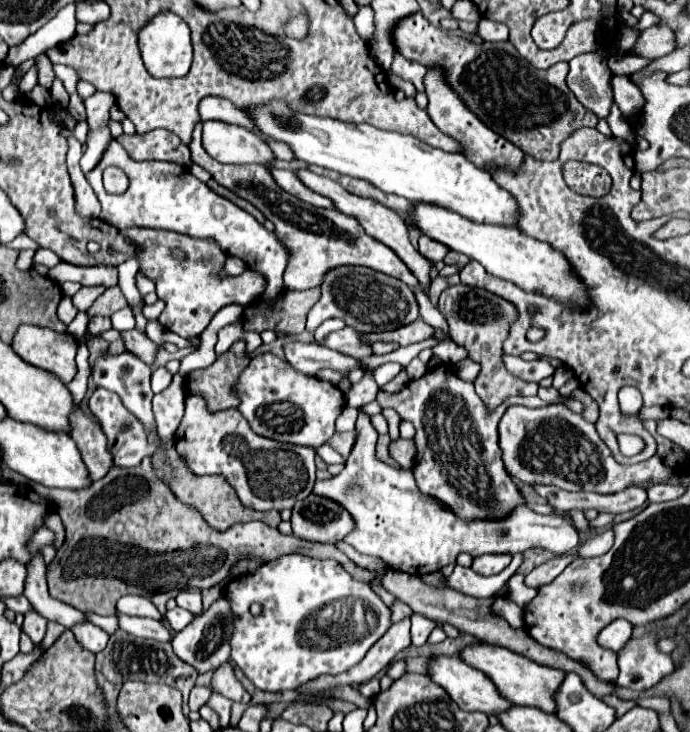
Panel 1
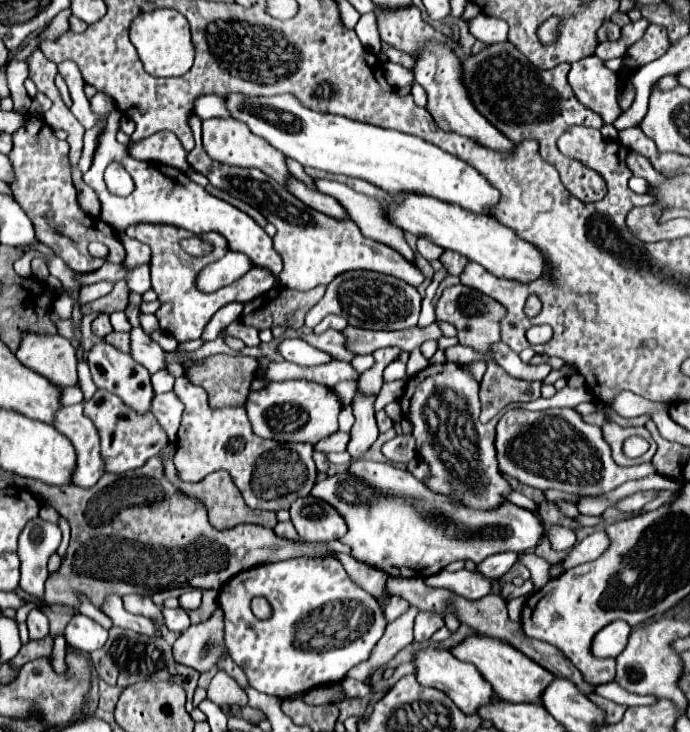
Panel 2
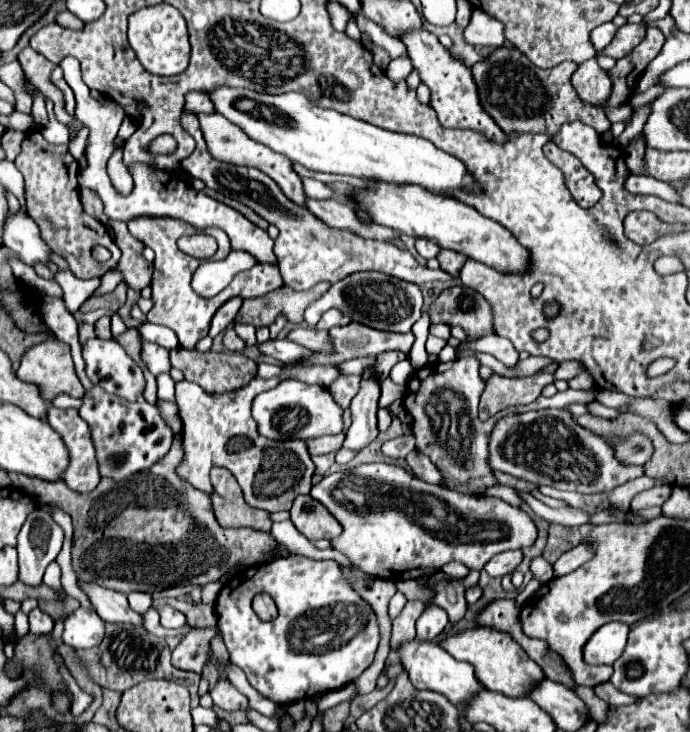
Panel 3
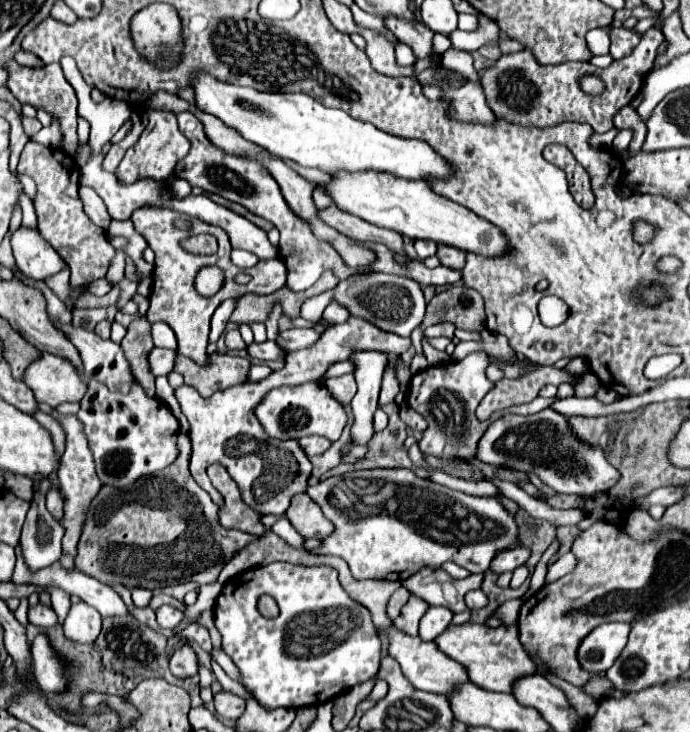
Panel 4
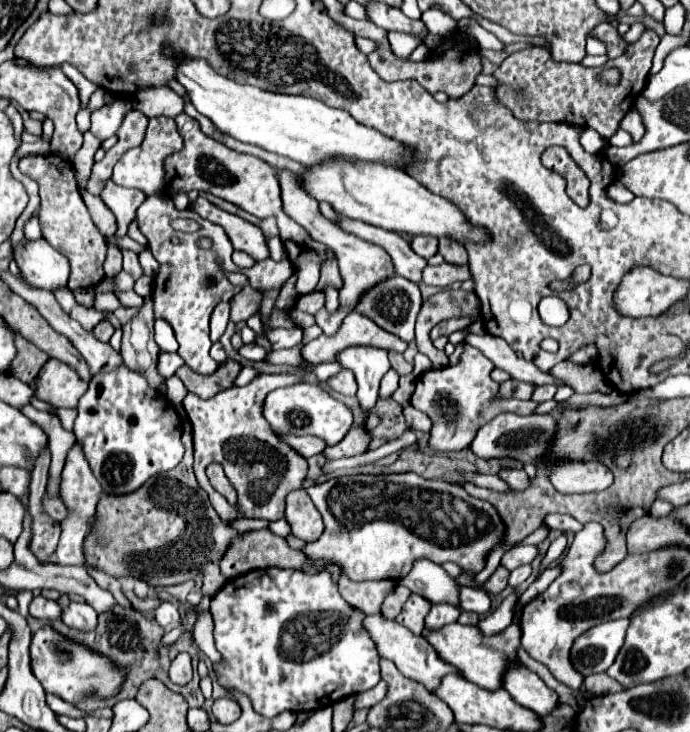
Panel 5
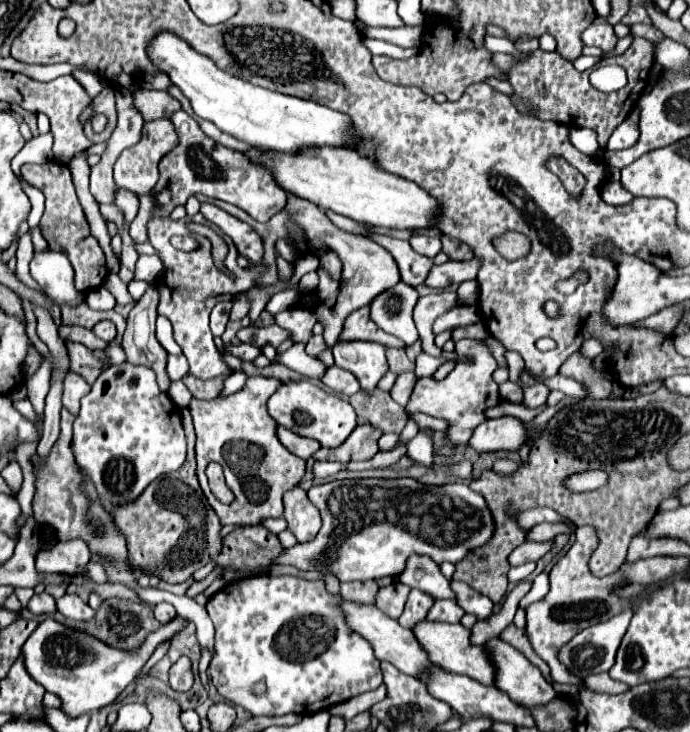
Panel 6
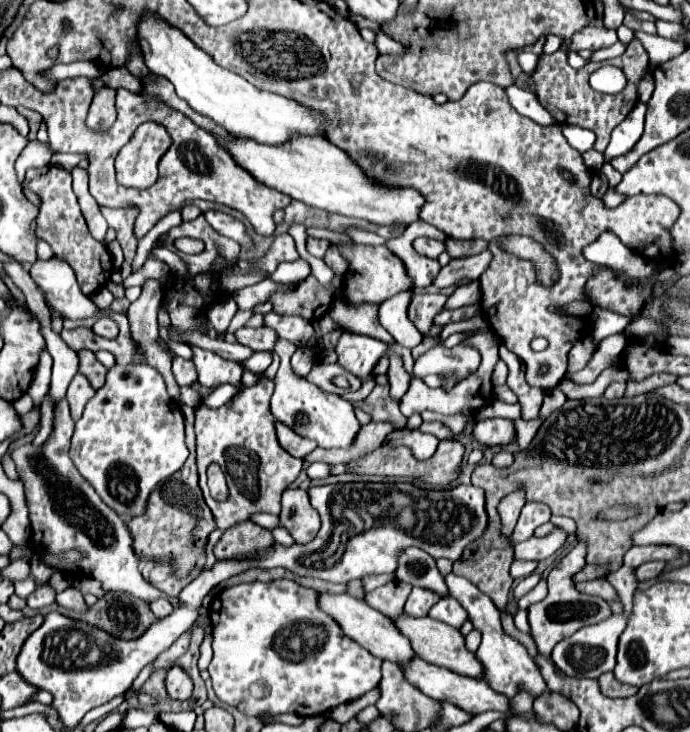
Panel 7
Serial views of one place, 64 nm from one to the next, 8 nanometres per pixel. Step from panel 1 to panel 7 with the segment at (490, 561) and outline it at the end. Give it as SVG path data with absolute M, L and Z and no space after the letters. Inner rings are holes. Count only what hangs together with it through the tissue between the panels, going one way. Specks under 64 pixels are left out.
M556 528L552 534L544 538L528 538L524 542L518 542L514 548L514 560L544 560L552 556L566 540L566 532L562 528Z

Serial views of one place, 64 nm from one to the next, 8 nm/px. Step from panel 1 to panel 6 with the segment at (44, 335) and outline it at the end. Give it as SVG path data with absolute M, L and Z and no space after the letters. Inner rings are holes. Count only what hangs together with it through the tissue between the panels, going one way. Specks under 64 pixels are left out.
M66 372L64 380L62 380L62 386L64 386L62 406L68 408L72 414L78 414L78 410L80 410L80 398L90 392L90 384L86 384L86 380L80 374Z

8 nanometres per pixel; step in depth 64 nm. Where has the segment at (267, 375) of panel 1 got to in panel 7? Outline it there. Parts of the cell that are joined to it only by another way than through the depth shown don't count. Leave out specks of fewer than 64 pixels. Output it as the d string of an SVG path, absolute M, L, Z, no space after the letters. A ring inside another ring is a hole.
M288 340L276 342L274 352L280 356L280 368L274 378L276 390L272 394L272 404L270 404L272 416L292 430L298 426L298 434L304 438L316 440L316 444L320 448L348 448L360 428L352 404L336 394L328 394L328 392L320 390L318 386L310 384L306 378L296 376L290 368L290 362L288 362L288 356L294 350L296 350L296 346Z

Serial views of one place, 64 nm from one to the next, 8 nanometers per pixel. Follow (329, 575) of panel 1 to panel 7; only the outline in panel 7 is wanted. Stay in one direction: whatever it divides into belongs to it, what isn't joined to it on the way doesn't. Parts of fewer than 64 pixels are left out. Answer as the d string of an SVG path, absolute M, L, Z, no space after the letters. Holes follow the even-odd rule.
M272 580L272 582L248 582L222 590L212 600L212 628L214 628L214 658L208 666L212 688L216 696L238 708L248 716L260 714L298 714L298 716L320 716L338 704L350 702L380 684L380 664L366 648L356 640L342 634L338 622L318 606L320 592L314 588L300 586L294 580Z

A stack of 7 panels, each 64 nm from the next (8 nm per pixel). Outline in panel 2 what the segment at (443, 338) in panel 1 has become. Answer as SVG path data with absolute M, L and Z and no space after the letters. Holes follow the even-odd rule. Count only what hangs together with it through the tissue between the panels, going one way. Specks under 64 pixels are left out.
M466 346L446 348L444 354L446 354L446 360L448 362L458 362L458 364L466 364L470 360L484 360L478 352L472 352L472 348L466 348Z

